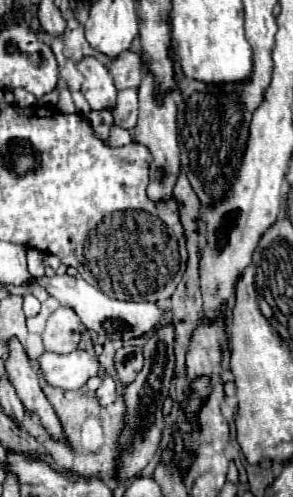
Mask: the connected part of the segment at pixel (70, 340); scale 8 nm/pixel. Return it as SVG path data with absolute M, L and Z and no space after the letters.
M59 307L47 321L43 331L43 345L47 351L67 355L77 349L81 341L79 333L79 319L73 309Z

